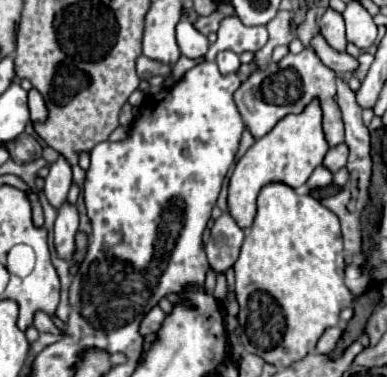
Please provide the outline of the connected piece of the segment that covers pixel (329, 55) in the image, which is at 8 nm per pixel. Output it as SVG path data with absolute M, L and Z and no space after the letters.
M315 35L315 41L311 41L311 49L315 51L315 55L321 59L321 63L325 67L333 69L339 75L355 73L355 69L357 69L357 59L355 57L351 57L349 53L337 53L335 49L331 49L327 45L327 41L321 35Z

